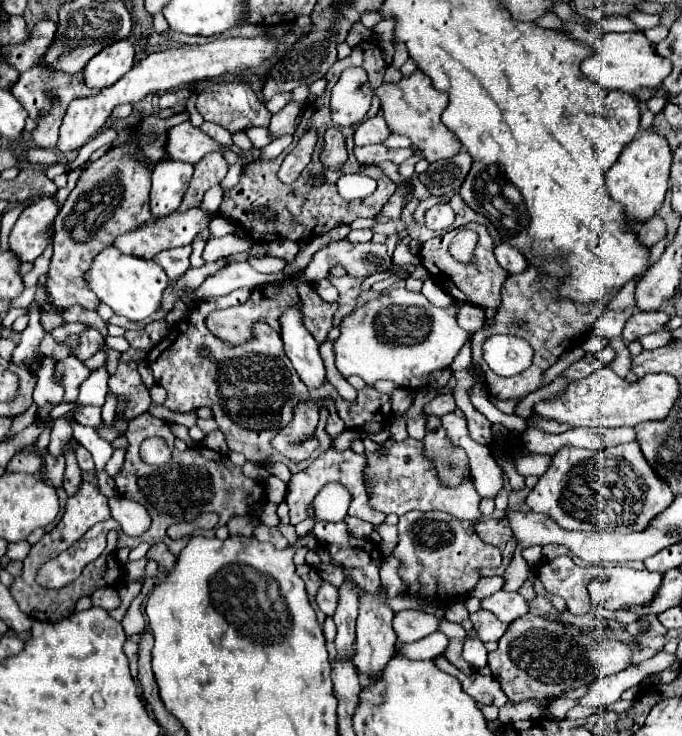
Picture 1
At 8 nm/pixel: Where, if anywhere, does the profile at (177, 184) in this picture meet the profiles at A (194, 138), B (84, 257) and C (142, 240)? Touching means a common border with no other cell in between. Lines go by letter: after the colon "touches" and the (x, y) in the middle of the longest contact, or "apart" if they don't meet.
A: touches (183, 161)
B: touches (149, 195)
C: touches (167, 215)

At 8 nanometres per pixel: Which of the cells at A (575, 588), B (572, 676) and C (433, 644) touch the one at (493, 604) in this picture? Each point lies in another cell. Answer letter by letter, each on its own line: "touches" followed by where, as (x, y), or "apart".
A: apart
B: touches (517, 617)
C: apart

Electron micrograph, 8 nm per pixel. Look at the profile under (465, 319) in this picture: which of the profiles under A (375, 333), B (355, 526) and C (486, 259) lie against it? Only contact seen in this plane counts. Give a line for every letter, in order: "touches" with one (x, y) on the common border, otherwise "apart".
A: touches (458, 324)
B: apart
C: touches (472, 303)

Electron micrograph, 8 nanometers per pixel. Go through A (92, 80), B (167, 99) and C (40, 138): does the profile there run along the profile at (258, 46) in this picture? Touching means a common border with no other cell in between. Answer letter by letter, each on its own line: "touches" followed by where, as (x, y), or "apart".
A: touches (120, 78)
B: touches (172, 90)
C: touches (65, 113)

